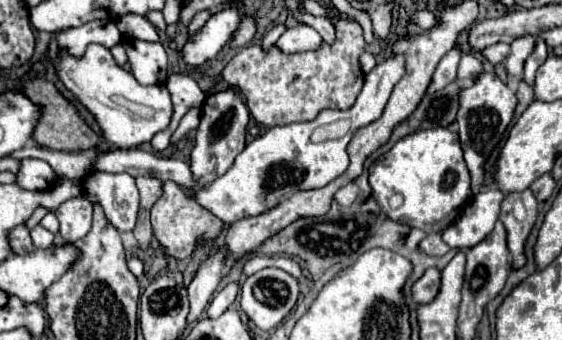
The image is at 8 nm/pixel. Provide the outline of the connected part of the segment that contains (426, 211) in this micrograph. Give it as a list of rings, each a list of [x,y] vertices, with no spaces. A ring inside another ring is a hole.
[[[448,128],[418,130],[400,138],[382,160],[370,166],[370,188],[380,210],[394,222],[412,228],[424,228],[426,224],[436,224],[452,210],[460,208],[470,198],[470,172],[462,158],[462,148],[458,136]],[[402,194],[404,202],[400,208],[390,208],[390,196]]]

